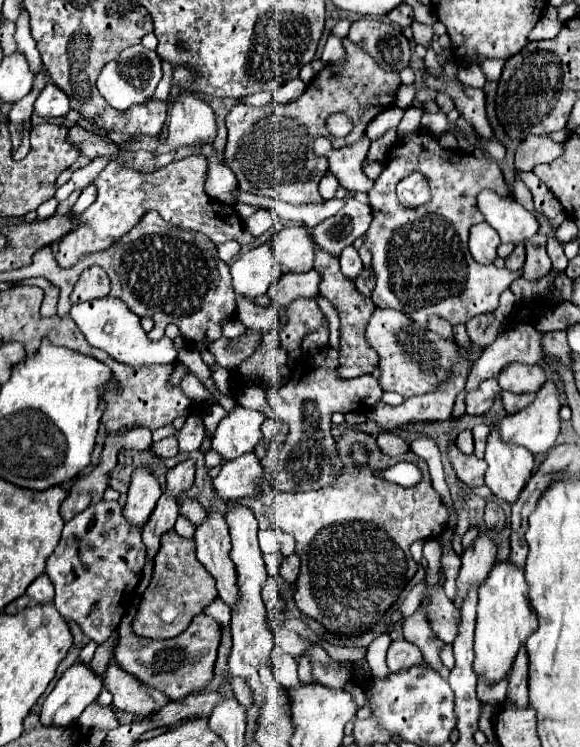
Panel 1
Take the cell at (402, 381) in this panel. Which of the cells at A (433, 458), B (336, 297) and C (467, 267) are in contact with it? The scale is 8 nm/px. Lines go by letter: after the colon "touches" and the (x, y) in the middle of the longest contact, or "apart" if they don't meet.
A: apart
B: touches (369, 342)
C: touches (405, 315)

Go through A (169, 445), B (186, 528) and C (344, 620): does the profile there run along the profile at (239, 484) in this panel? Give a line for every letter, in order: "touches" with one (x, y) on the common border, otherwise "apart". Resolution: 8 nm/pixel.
A: apart
B: apart
C: touches (259, 487)

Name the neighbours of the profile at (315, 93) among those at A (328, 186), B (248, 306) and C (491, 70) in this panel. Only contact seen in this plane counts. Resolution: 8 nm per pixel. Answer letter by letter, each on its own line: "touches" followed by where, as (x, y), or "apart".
A: touches (318, 185)
B: apart
C: apart

